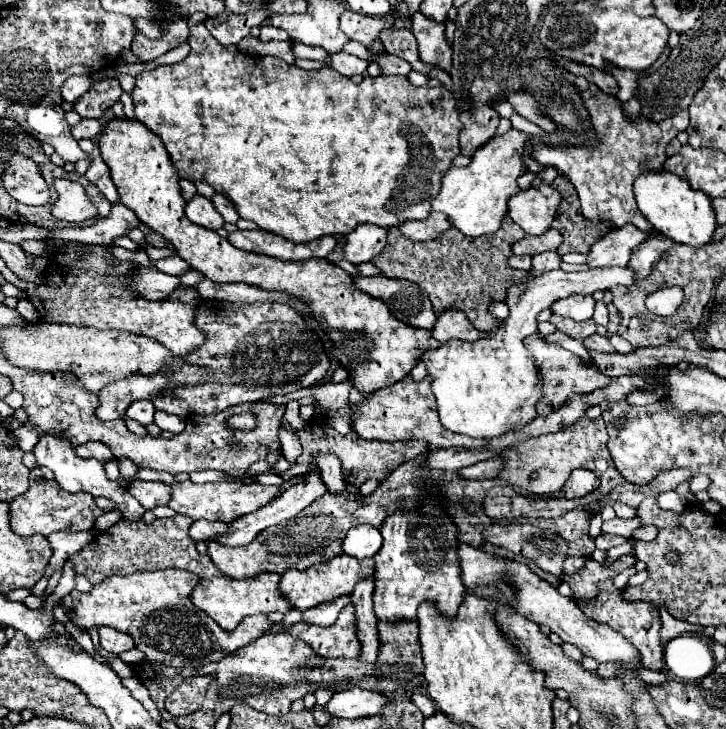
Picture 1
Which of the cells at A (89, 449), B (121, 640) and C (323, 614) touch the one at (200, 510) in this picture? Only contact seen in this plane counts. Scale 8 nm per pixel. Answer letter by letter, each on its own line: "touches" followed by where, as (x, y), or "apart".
A: apart
B: apart
C: apart

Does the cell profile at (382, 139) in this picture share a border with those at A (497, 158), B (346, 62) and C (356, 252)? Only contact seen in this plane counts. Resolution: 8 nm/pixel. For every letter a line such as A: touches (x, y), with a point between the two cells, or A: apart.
A: touches (440, 187)
B: touches (339, 72)
C: touches (368, 223)

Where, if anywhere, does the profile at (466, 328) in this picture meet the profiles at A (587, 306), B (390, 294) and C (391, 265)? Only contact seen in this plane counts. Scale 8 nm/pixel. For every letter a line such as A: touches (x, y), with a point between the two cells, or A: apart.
A: apart
B: touches (435, 322)
C: touches (465, 315)

